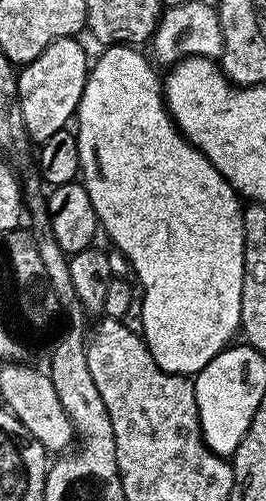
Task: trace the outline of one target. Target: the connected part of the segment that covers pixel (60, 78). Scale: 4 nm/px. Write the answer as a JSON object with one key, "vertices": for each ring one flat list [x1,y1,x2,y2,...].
{"vertices":[[79,38,59,39,50,44,34,61,23,64,17,74,17,97,20,99,26,133,33,144,50,141,54,133,73,122,90,70,90,55,84,52]]}

